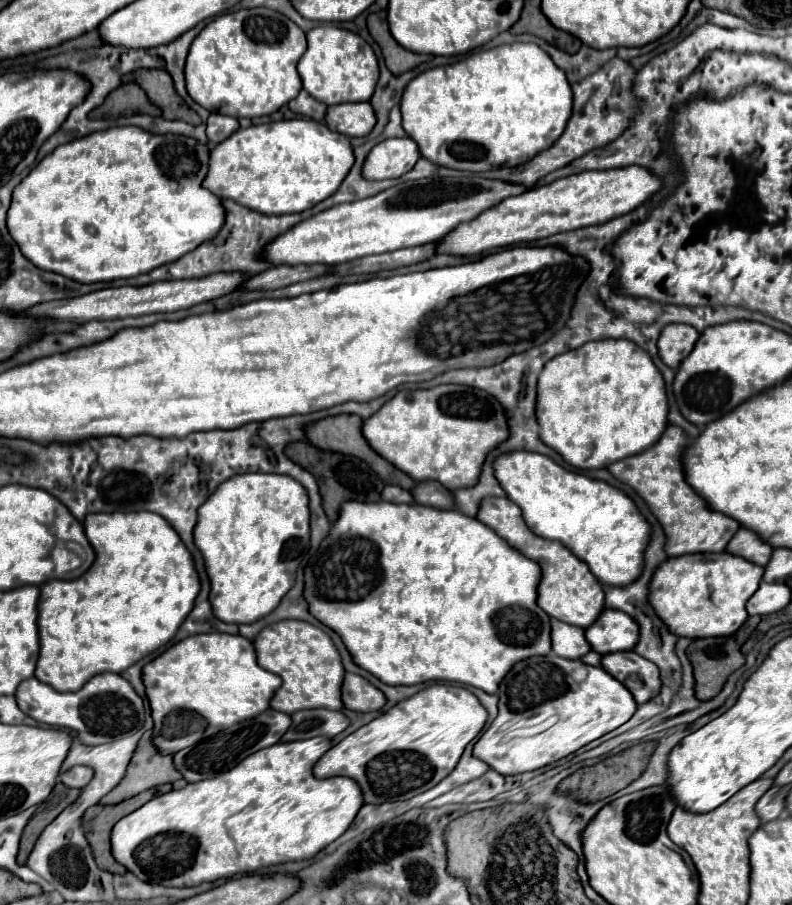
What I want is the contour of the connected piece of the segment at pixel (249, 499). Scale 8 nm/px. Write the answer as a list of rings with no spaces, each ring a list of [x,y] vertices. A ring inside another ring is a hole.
[[[242,473],[224,481],[198,509],[194,543],[204,557],[210,579],[208,601],[212,613],[224,623],[254,623],[276,609],[296,579],[300,555],[310,545],[310,511],[306,489],[288,475]]]

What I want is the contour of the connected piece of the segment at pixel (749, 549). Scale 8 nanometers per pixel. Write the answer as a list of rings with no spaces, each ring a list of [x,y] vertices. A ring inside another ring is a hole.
[[[742,527],[736,531],[734,539],[726,545],[724,551],[730,555],[738,555],[738,557],[742,557],[754,565],[764,567],[770,561],[770,549],[772,547],[768,543],[764,543],[762,539],[758,539],[756,533]]]

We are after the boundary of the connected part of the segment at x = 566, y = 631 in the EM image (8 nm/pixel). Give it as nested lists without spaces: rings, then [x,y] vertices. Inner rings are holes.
[[[551,620],[552,633],[552,651],[558,657],[566,659],[580,659],[591,650],[589,643],[584,637],[584,629],[569,625],[567,623]]]

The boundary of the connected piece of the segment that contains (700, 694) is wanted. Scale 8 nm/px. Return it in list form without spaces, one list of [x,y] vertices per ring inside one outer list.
[[[742,629],[732,637],[694,639],[690,643],[686,653],[694,669],[696,699],[708,701],[716,697],[722,691],[726,679],[744,665],[740,645]]]

